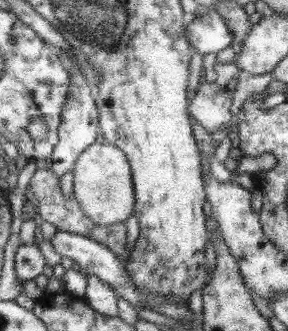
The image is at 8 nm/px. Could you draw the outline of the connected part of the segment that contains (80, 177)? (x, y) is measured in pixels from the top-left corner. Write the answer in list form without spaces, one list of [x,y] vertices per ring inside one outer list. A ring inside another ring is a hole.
[[[96,141],[79,157],[74,165],[74,196],[82,204],[83,211],[99,225],[111,225],[127,221],[136,202],[133,172],[130,160],[122,148],[111,143]]]

